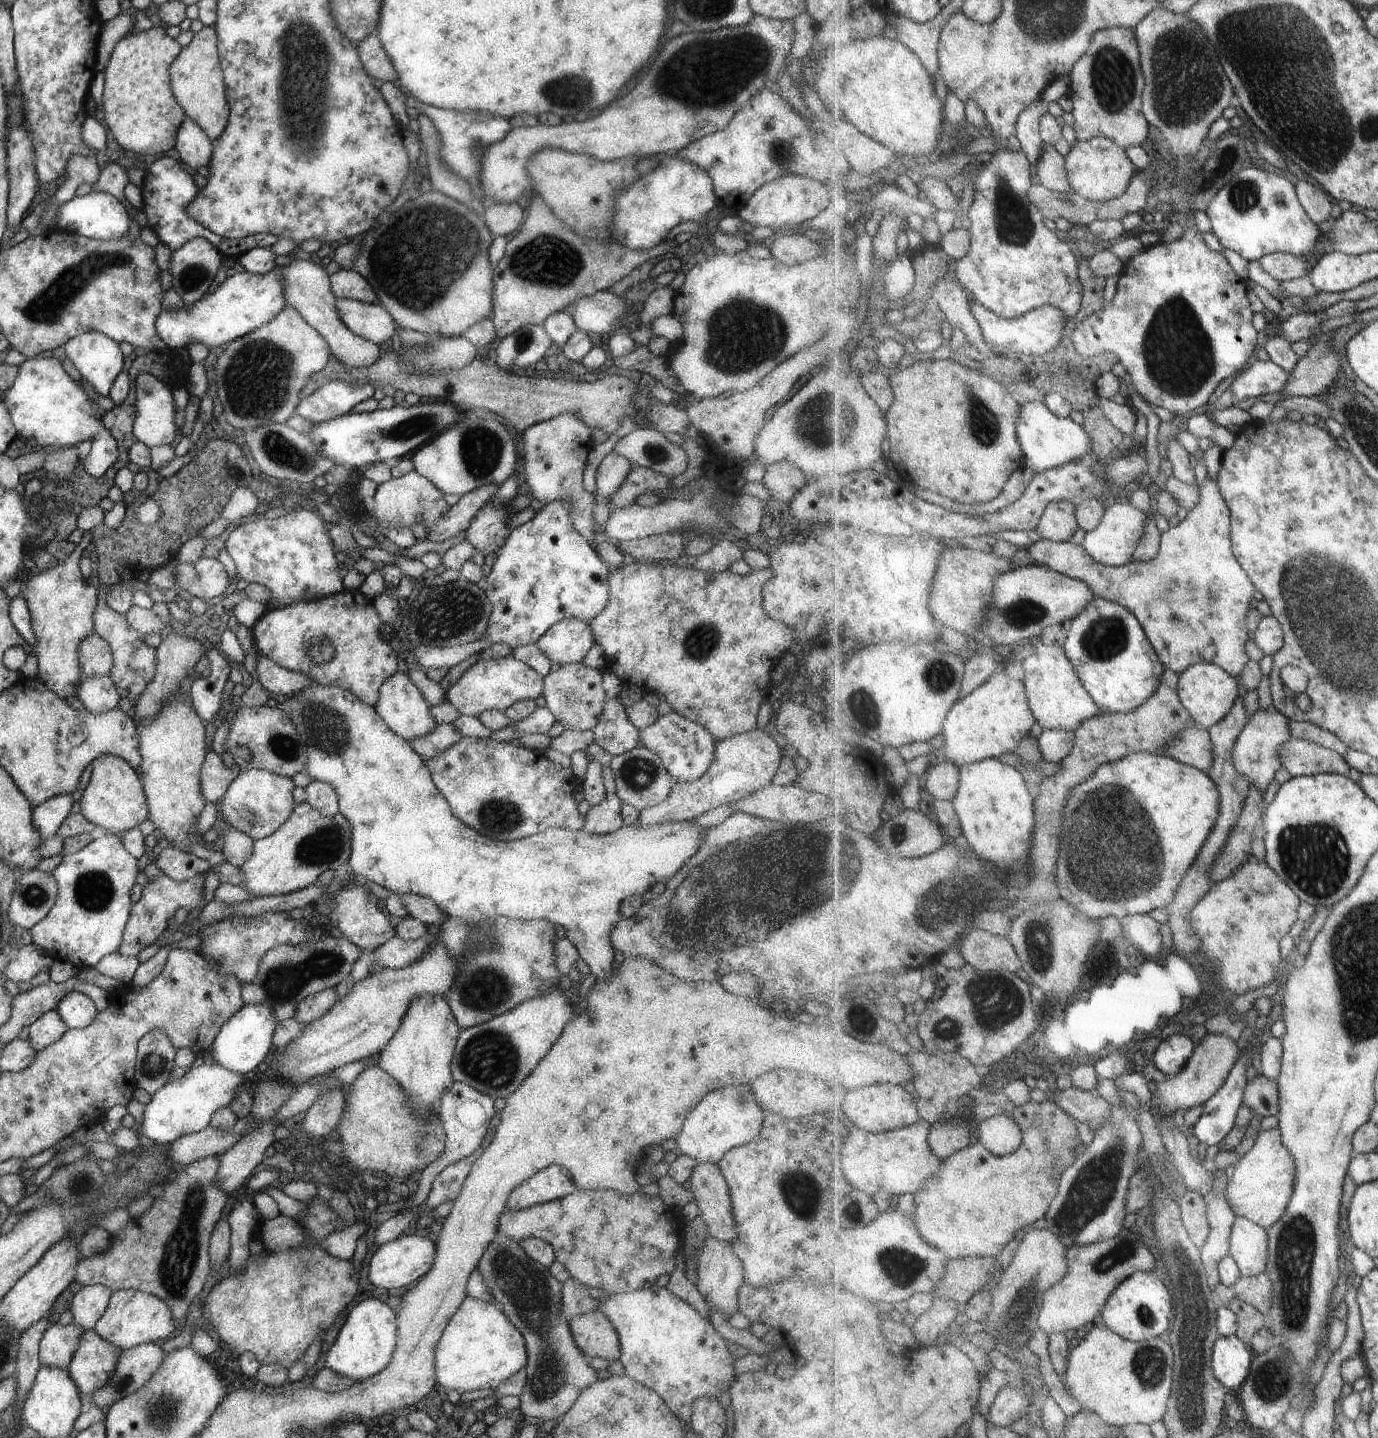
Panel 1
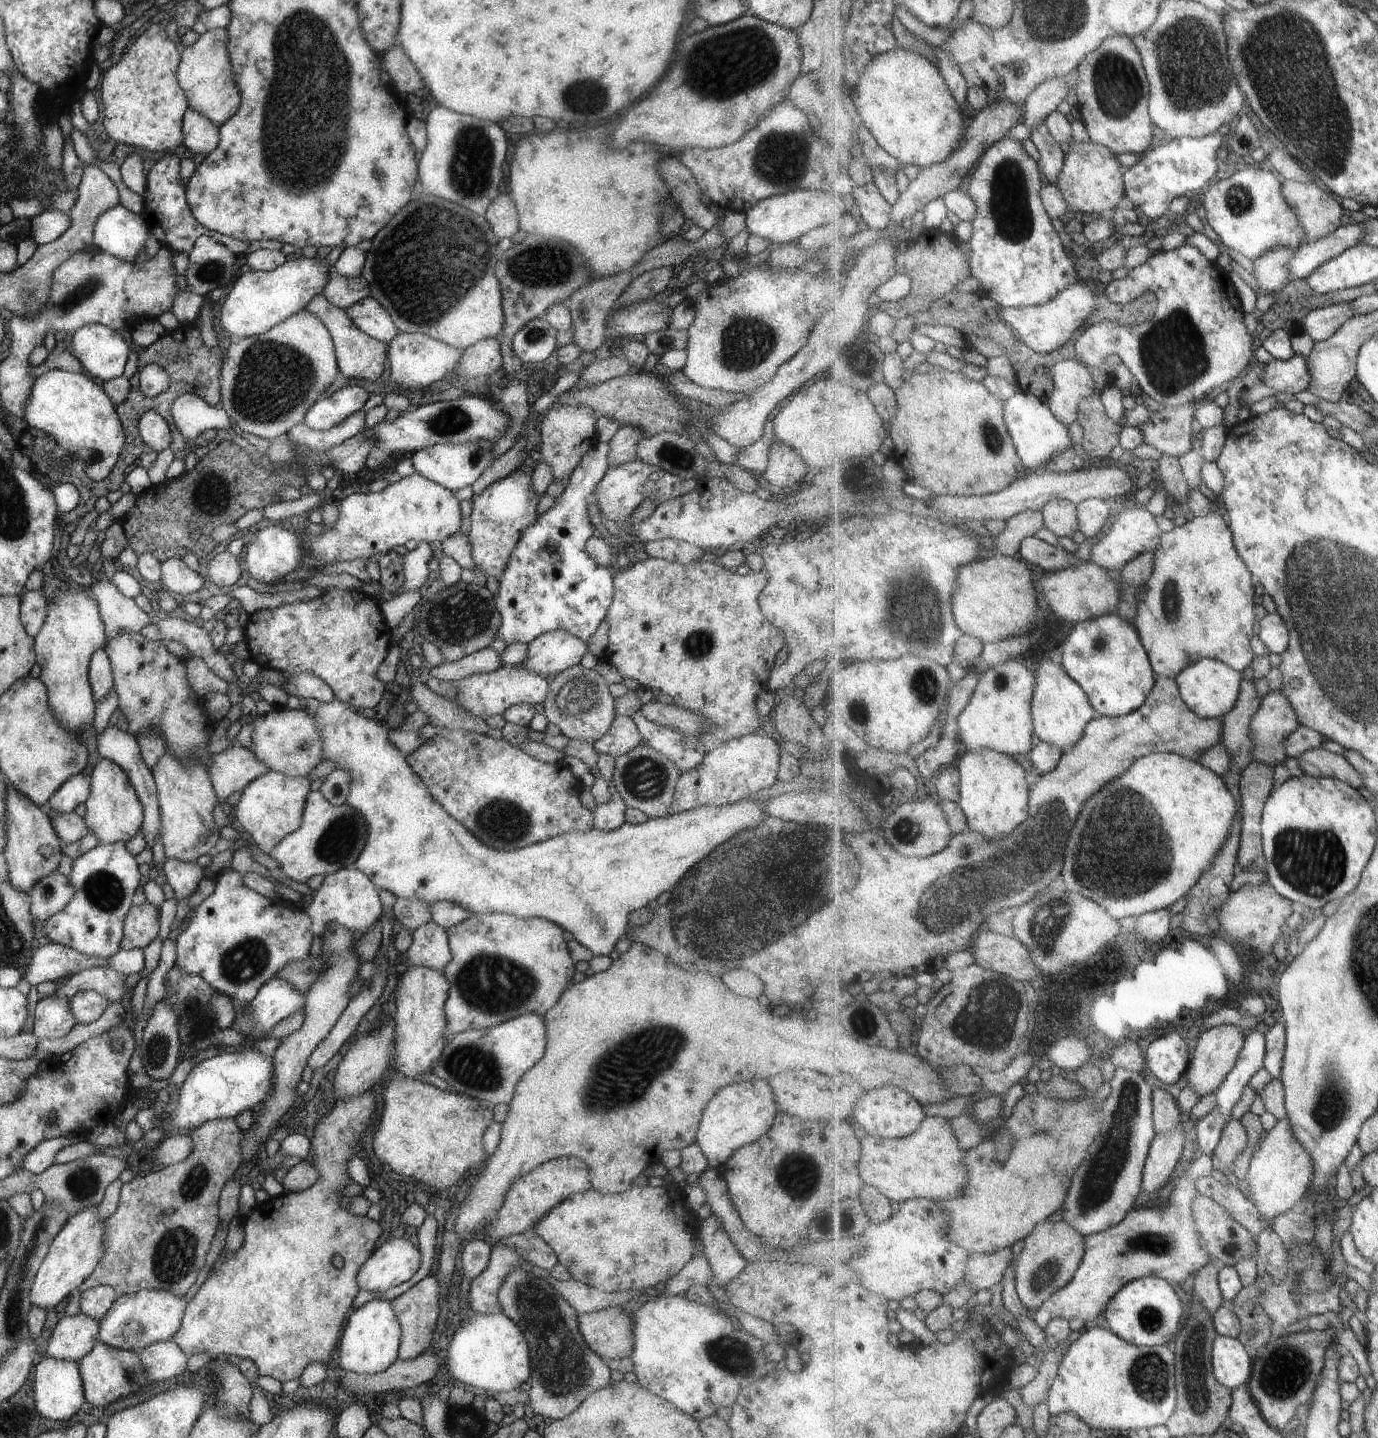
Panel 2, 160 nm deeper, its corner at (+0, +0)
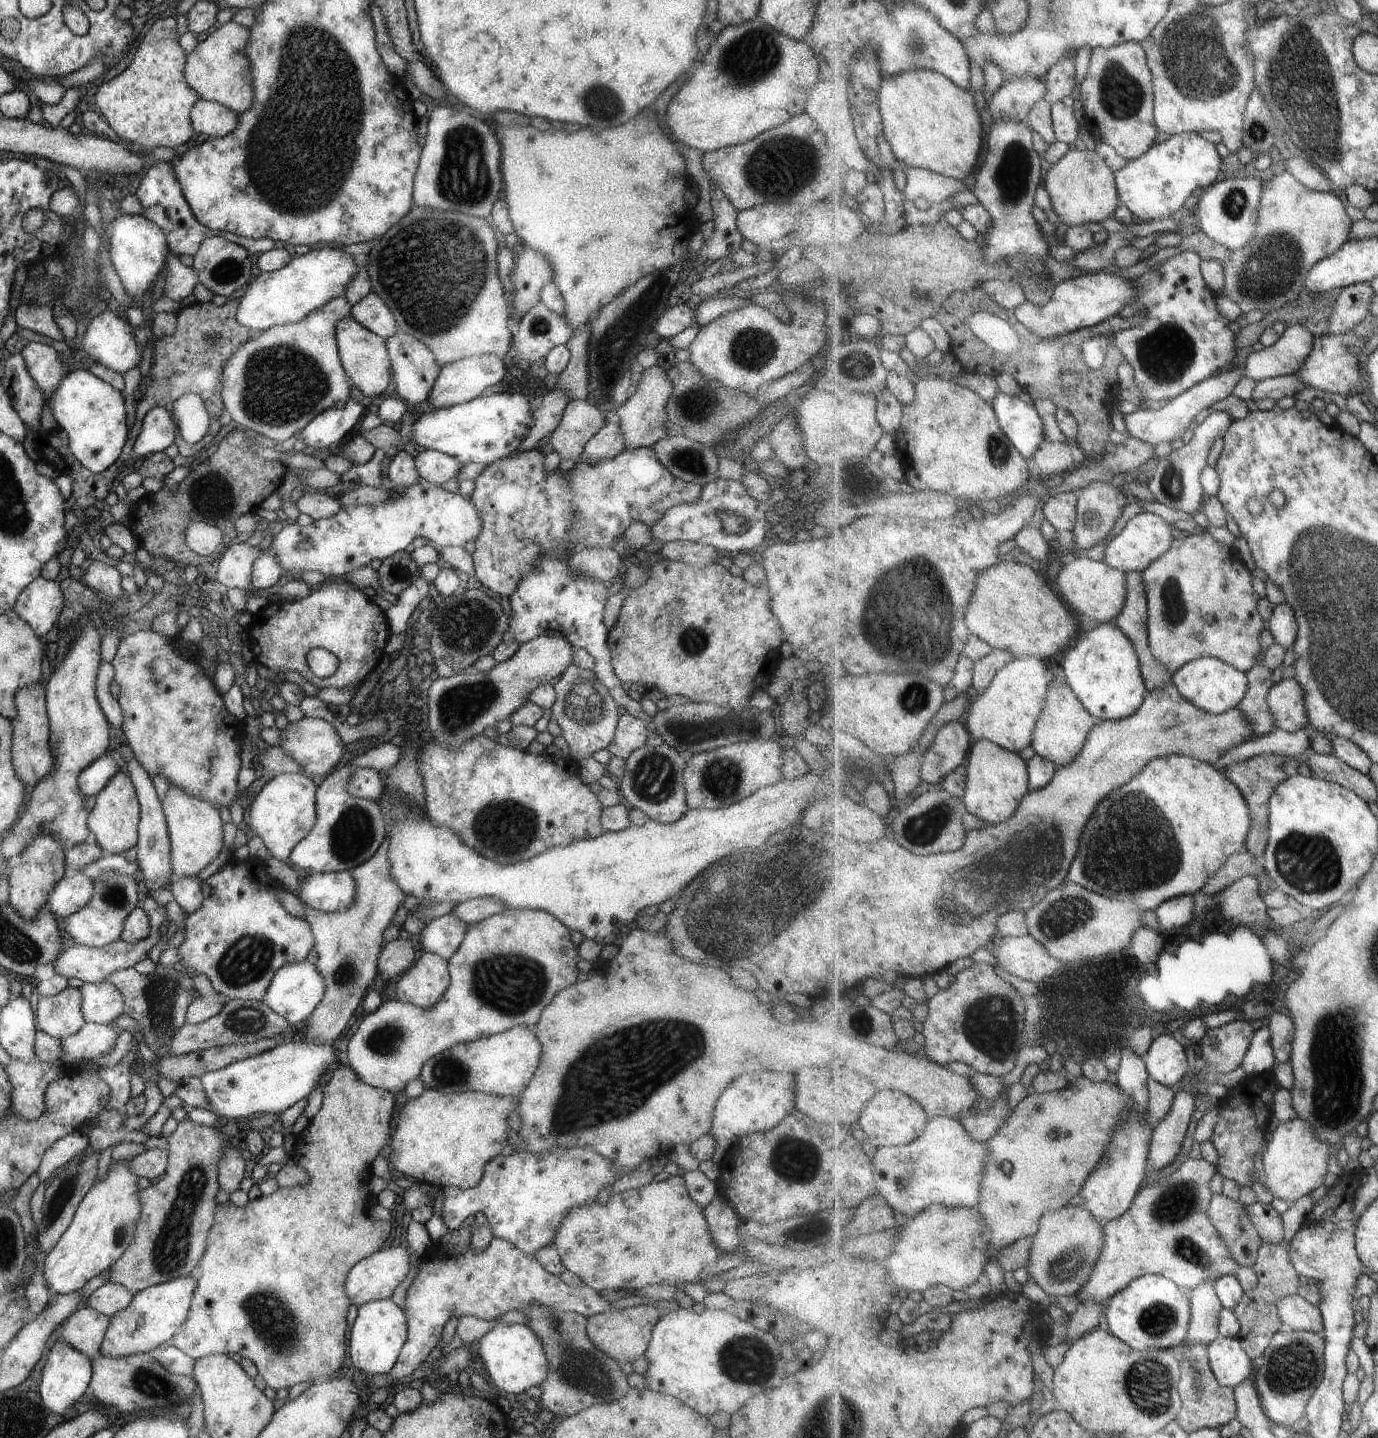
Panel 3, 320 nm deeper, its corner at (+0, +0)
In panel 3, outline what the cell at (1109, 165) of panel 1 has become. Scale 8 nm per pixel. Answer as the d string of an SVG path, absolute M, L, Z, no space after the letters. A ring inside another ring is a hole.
M1081 145L1071 147L1059 161L1051 165L1043 183L1051 195L1052 210L1069 227L1105 222L1107 218L1114 217L1121 205L1116 172L1095 148L1086 149Z

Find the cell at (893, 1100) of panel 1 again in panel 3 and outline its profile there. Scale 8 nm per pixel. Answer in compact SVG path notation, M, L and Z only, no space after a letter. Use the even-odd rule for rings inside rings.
M883 1091L879 1092L865 1108L861 1116L861 1126L869 1136L869 1144L881 1148L881 1146L908 1145L915 1142L925 1132L930 1120L930 1116L917 1099L901 1091Z

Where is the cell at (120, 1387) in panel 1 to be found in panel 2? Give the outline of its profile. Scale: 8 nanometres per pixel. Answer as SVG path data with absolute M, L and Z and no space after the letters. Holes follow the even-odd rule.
M171 1340L148 1344L137 1353L148 1382L179 1378L186 1371L188 1356Z

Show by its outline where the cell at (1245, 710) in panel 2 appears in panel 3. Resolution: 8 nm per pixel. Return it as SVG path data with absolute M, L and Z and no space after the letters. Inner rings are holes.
M1255 665L1247 674L1249 690L1238 706L1254 728L1254 737L1268 735L1276 729L1276 718L1268 703L1269 691L1276 683L1267 665Z

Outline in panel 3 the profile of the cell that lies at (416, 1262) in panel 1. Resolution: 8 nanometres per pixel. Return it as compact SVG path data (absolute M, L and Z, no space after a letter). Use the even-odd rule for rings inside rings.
M401 1246L379 1250L358 1260L346 1274L343 1292L356 1307L369 1301L389 1299L395 1287L405 1278L409 1268L409 1256Z

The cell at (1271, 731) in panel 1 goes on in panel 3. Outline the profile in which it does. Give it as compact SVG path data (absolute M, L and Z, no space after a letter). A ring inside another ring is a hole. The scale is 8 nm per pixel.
M1295 678L1282 679L1269 691L1268 703L1276 718L1276 728L1297 732L1309 726L1310 720L1303 687Z

